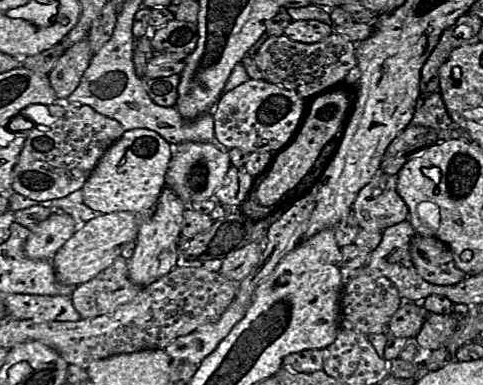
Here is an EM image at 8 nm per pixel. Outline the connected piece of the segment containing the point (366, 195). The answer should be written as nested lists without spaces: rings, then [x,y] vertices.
[[[378,172],[373,179],[358,193],[352,204],[352,212],[361,229],[368,232],[382,233],[386,228],[408,220],[409,211],[406,203],[396,190],[397,176]]]

